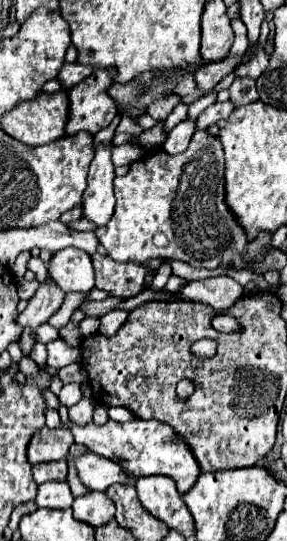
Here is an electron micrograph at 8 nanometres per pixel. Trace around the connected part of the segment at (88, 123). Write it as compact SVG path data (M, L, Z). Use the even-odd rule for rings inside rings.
M112 69L94 71L88 79L68 91L68 123L64 135L86 131L96 135L116 117L116 105L108 95Z

